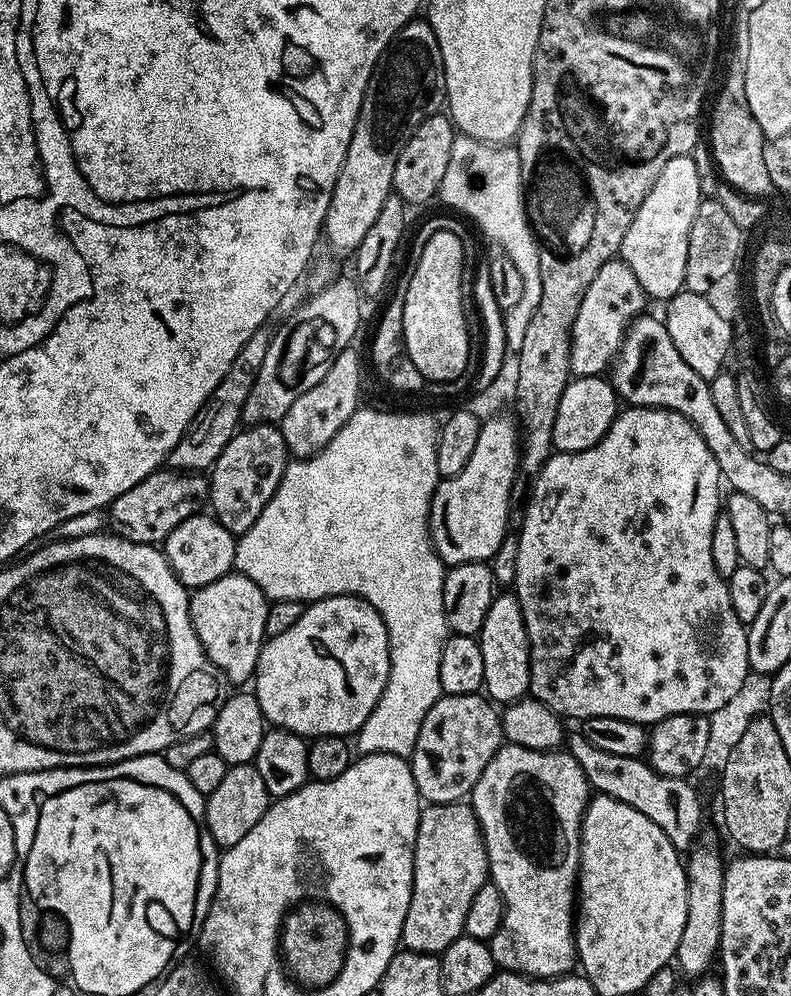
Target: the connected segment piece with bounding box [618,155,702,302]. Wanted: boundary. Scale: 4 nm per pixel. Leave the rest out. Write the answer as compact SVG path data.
M675 156L670 158L666 166L662 166L662 174L658 174L658 182L654 182L654 190L646 194L642 206L638 206L638 214L634 214L634 222L630 222L630 230L626 230L626 238L622 238L622 246L618 253L630 270L634 270L634 278L642 286L645 297L667 302L684 288L684 258L686 246L690 242L690 226L694 226L694 214L698 214L698 206L702 199L700 193L700 168L692 164L693 157Z

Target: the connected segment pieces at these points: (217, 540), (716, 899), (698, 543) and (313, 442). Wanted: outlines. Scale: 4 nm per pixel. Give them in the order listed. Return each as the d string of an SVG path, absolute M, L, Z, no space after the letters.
M201 514L186 518L182 526L177 526L164 539L162 551L174 574L184 583L184 587L195 590L229 575L236 562L237 537L226 526L222 526L211 514Z
M697 843L686 856L686 926L682 926L682 938L678 938L674 964L683 975L685 972L691 978L705 975L711 969L708 968L711 964L713 967L720 950L725 867L725 857L720 857L719 850L712 844Z
M625 407L623 410L617 411L610 430L606 430L603 438L594 446L590 446L590 450L556 452L548 459L546 466L542 466L542 474L538 474L538 478L533 483L532 496L528 499L528 507L522 513L524 525L518 528L520 541L518 542L517 576L514 583L514 595L522 606L522 614L526 622L530 662L532 663L532 687L530 692L535 699L540 700L546 706L550 706L550 710L557 712L561 718L573 716L577 722L583 722L590 718L626 718L630 722L651 726L657 724L659 720L665 720L668 716L709 714L725 706L726 702L734 697L734 694L738 694L738 690L741 690L743 682L750 673L748 667L748 629L738 618L738 614L734 614L734 606L730 602L730 590L725 577L718 574L718 570L714 566L714 554L710 554L710 538L714 534L714 522L722 512L720 488L722 489L722 477L718 470L718 462L714 462L714 454L710 450L710 446L706 446L706 438L702 438L702 434L698 434L698 430L687 418L669 408Z
M349 346L340 351L334 358L330 370L322 377L318 386L310 386L302 398L297 398L294 406L286 410L286 414L278 425L282 438L286 442L289 453L293 457L303 458L318 454L346 426L346 422L361 407L360 400L360 356L355 347Z

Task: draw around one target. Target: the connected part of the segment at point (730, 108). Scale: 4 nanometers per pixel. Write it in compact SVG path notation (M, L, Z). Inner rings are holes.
M736 60L736 62L726 62L726 73L724 76L724 85L720 88L720 93L716 96L716 101L711 101L710 104L710 112L712 108L712 156L716 159L716 164L720 167L720 172L722 175L723 183L728 184L732 188L736 188L737 191L744 193L745 196L755 197L755 198L764 198L767 197L767 192L771 193L773 191L772 182L770 180L770 175L767 173L766 165L765 165L765 155L763 153L763 148L766 143L766 137L764 135L763 130L758 126L758 122L754 118L754 114L750 114L750 101L746 99L746 62L740 62L740 60Z

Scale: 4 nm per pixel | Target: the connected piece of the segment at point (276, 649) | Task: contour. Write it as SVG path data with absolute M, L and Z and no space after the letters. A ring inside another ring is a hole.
M328 596L324 600L311 601L302 618L298 618L290 630L282 630L282 634L265 639L254 677L254 695L271 727L285 728L287 732L305 738L348 738L359 732L366 718L370 718L378 698L382 698L389 674L390 642L382 614L360 596Z

